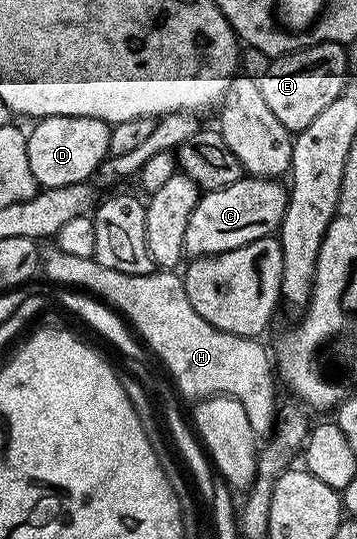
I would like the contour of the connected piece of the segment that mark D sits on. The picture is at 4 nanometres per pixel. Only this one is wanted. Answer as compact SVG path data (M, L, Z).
M52 115L38 119L27 131L27 161L38 188L62 187L92 180L99 165L109 158L110 124L95 117Z

